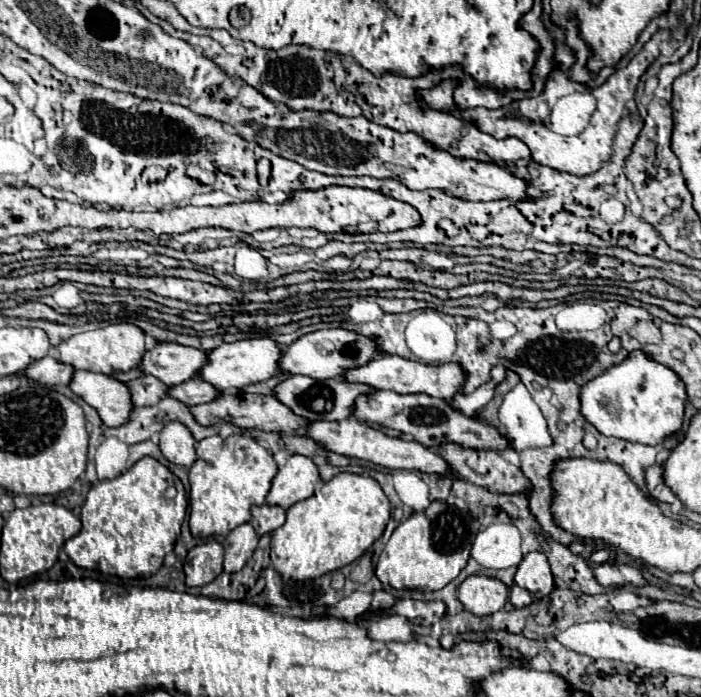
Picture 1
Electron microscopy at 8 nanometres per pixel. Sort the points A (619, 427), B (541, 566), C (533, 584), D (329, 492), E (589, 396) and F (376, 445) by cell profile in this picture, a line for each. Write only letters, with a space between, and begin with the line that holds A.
A E
B C
D
F

